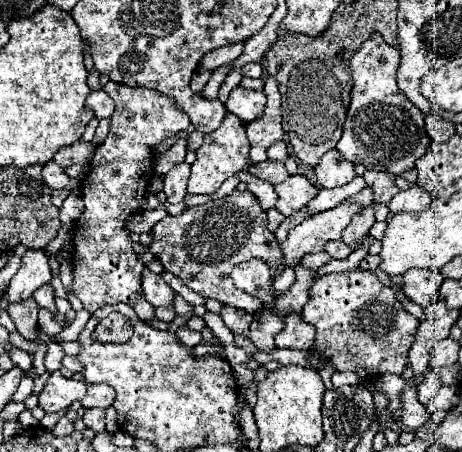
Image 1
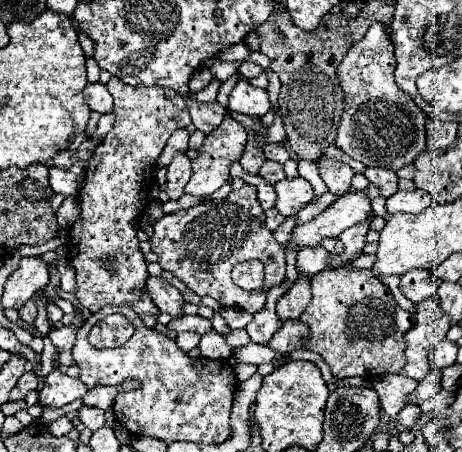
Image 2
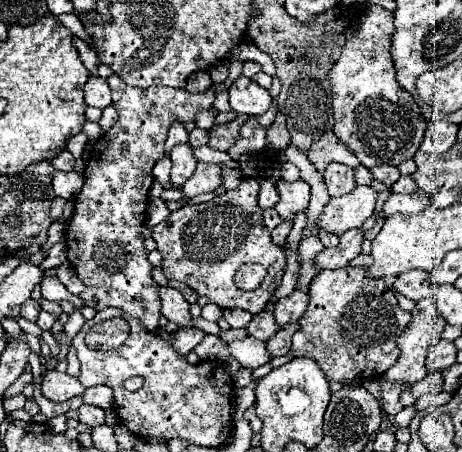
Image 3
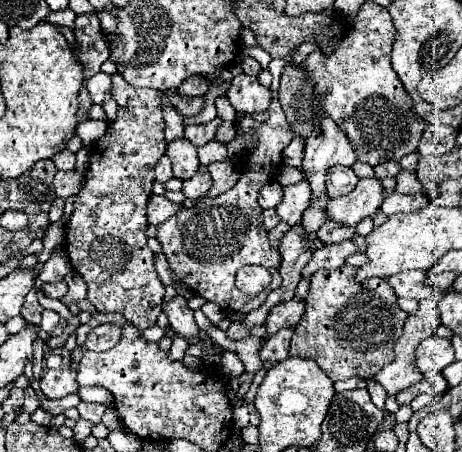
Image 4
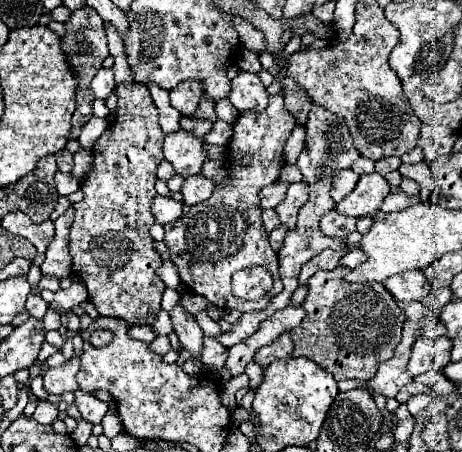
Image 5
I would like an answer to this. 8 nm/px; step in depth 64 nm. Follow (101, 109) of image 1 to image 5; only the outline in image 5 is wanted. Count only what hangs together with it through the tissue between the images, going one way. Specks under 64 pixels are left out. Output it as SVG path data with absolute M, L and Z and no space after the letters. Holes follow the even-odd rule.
M100 68L100 72L92 80L92 90L96 98L106 98L114 90L114 74L110 68Z

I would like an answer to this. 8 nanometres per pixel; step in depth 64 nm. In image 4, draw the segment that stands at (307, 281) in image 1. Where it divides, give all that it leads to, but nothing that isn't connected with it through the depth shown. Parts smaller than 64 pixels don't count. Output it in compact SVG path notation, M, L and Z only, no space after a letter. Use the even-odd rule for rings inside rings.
M292 298L290 302L284 302L284 304L272 308L266 318L266 324L264 324L266 336L262 338L262 342L268 340L272 334L276 334L282 328L294 328L302 316L304 316L304 302L298 298Z

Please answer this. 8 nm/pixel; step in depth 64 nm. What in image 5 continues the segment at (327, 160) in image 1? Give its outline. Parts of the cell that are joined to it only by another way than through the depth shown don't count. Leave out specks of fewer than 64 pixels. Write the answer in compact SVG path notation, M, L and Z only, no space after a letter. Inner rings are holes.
M342 170L342 172L334 178L334 184L332 184L332 192L330 192L332 200L334 200L334 202L344 200L344 198L354 190L356 184L358 184L358 174L356 174L354 170Z

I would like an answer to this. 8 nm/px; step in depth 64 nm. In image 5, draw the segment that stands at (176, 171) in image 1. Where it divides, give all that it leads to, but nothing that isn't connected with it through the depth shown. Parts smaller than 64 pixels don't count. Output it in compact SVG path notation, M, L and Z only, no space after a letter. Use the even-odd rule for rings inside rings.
M176 130L164 136L162 150L164 158L176 168L176 172L186 178L200 172L206 162L208 144L204 140L196 140L188 130Z

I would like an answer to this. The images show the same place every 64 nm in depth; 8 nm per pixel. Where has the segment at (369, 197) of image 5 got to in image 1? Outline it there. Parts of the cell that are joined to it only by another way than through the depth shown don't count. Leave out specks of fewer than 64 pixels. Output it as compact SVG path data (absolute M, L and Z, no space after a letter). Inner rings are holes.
M344 200L336 208L318 212L292 228L288 238L280 244L286 266L296 266L304 254L320 252L328 240L340 240L342 230L350 224L352 216L360 212L360 208L364 206L352 200Z

